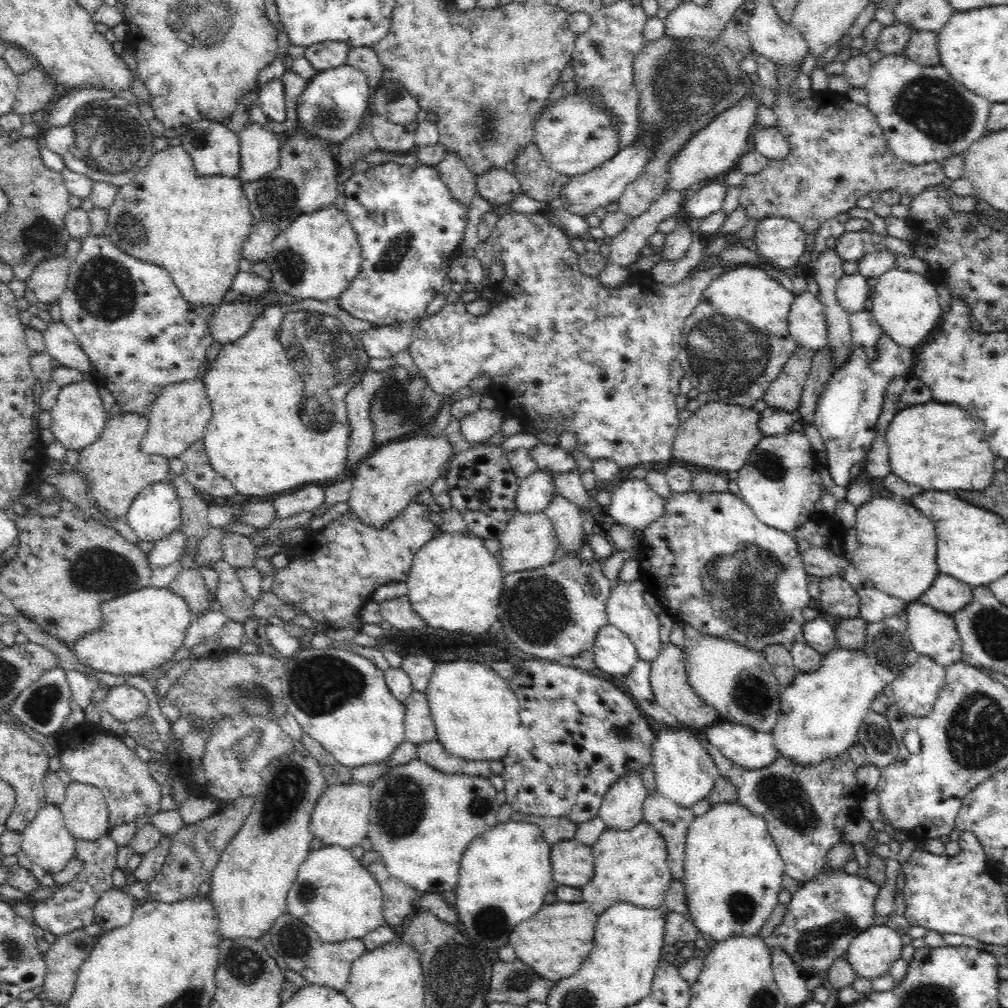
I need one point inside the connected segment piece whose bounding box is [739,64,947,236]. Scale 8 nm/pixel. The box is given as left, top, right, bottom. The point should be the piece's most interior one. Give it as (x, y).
(837, 155)

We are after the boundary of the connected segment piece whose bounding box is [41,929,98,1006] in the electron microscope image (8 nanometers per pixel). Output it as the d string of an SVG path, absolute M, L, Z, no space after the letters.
M83 929L68 932L58 937L48 952L43 955L46 976L42 989L46 1003L65 1006L74 992L74 982L80 966L92 953L98 938L84 933Z

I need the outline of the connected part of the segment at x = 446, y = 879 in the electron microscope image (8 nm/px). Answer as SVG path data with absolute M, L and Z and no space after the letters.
M410 760L386 771L369 786L371 810L367 837L372 848L381 856L387 873L409 884L421 894L443 894L453 890L458 880L460 858L466 847L483 832L494 828L500 802L497 790L484 777L466 776L465 773L444 773L424 764Z

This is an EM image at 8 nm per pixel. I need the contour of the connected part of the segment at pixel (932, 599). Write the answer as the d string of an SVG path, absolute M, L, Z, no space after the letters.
M940 574L918 602L952 615L970 604L973 600L972 590L973 588L966 583L954 580L952 576Z

